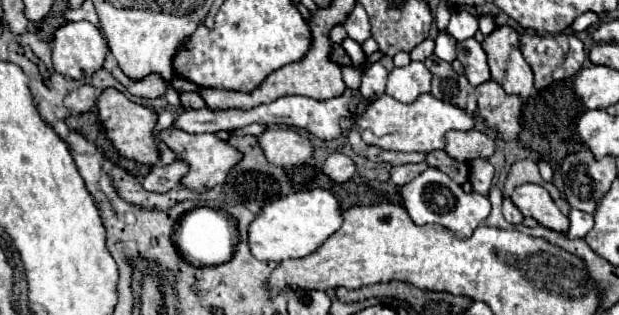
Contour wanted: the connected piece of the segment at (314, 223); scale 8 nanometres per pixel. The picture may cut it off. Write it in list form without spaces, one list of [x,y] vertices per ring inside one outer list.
[[[325,189],[297,191],[289,197],[265,203],[257,217],[249,225],[249,251],[259,261],[285,261],[313,253],[323,241],[333,235],[343,223],[343,215],[337,199]]]

